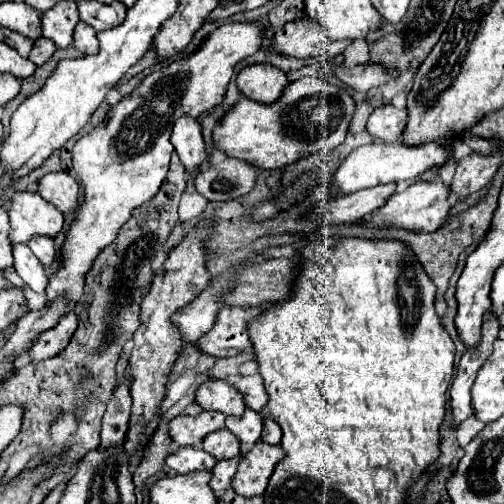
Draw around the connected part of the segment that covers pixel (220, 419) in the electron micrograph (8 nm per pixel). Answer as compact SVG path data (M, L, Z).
M204 410L198 416L176 416L170 422L170 436L180 446L200 446L204 436L224 428L226 416L222 412Z

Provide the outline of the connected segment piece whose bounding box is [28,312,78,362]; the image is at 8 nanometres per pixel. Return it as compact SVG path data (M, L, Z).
M74 312L60 318L58 326L48 330L48 332L42 332L40 338L36 340L36 344L28 350L30 360L42 362L42 360L48 360L52 356L58 356L68 346L68 340L72 338L76 326L78 326L78 318Z

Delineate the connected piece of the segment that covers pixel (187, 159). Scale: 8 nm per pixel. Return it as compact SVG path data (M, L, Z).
M182 116L180 120L176 120L172 130L172 144L190 176L196 176L200 168L208 164L206 144L204 144L198 120L188 116Z

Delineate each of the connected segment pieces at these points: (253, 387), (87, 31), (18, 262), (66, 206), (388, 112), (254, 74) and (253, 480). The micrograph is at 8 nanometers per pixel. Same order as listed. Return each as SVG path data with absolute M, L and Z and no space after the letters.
M254 374L254 376L242 376L238 382L236 382L236 388L244 394L244 402L248 408L252 410L264 410L266 404L268 404L268 394L264 390L264 382L262 382L262 376L260 374Z
M80 22L74 30L74 48L78 48L82 54L96 54L100 50L96 30L84 22Z
M12 244L12 252L14 252L16 274L34 292L44 294L44 288L48 286L48 276L44 272L44 266L40 264L40 260L36 260L36 256L32 256L32 252L28 252L26 244Z
M68 172L46 174L40 180L38 194L44 200L48 200L50 204L54 204L62 214L74 212L80 206L80 202L78 202L80 186L78 186L78 182Z
M384 104L376 108L366 124L372 142L398 142L406 124L406 110L396 110L392 104Z
M254 64L254 66L246 66L238 74L236 84L246 98L258 100L262 104L270 104L284 94L284 88L288 86L288 78L282 70L274 66Z
M256 442L254 448L248 454L244 454L236 476L232 478L234 492L244 498L262 494L268 486L268 478L272 476L276 464L282 458L284 458L284 450L280 446Z

